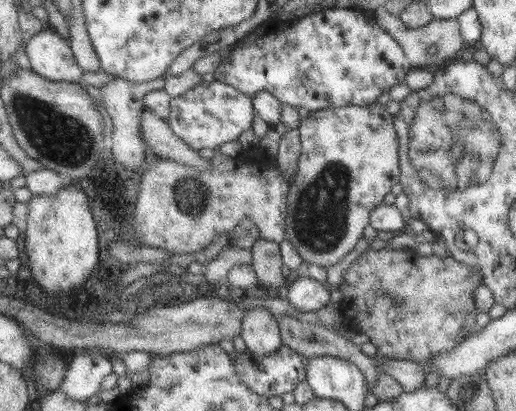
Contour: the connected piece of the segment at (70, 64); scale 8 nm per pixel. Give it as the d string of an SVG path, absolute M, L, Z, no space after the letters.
M44 29L25 45L31 70L54 82L80 83L84 70L76 62L69 40L54 29Z

